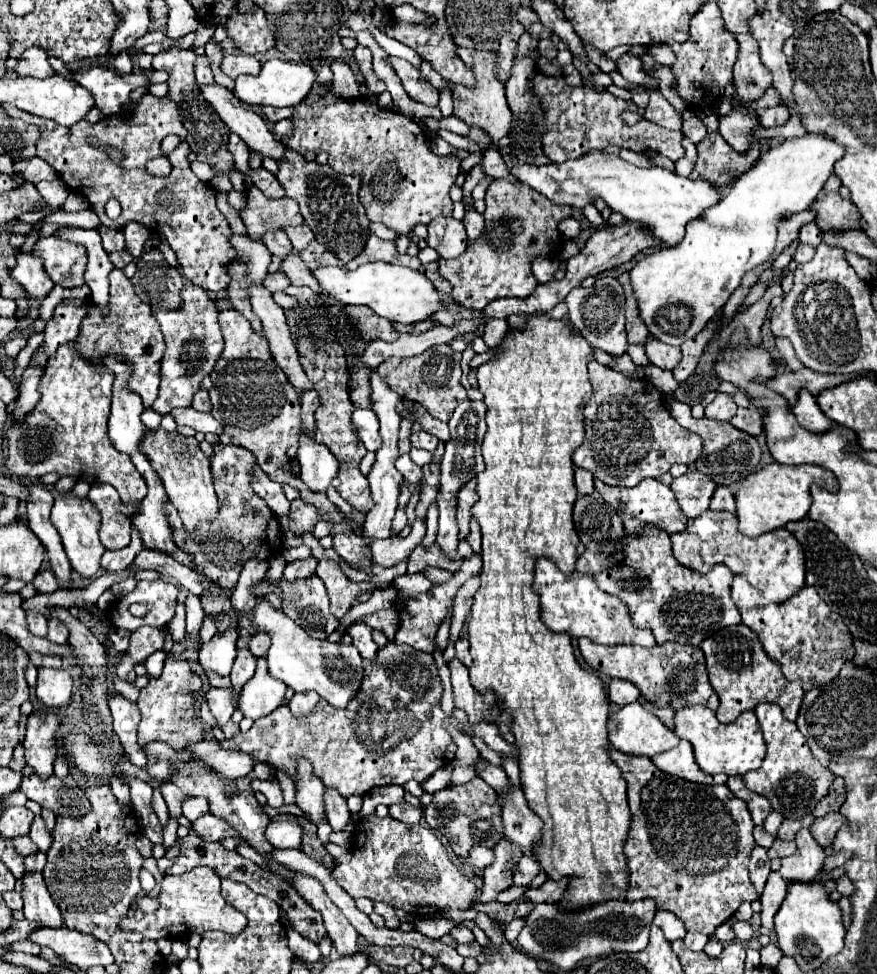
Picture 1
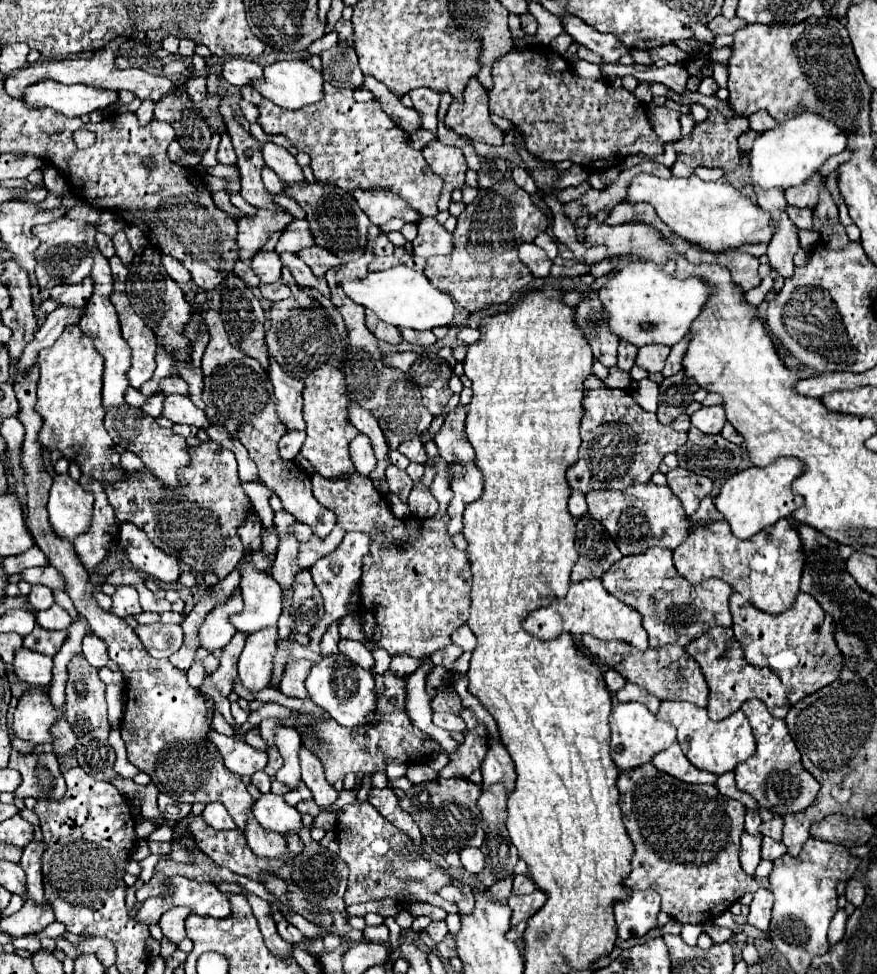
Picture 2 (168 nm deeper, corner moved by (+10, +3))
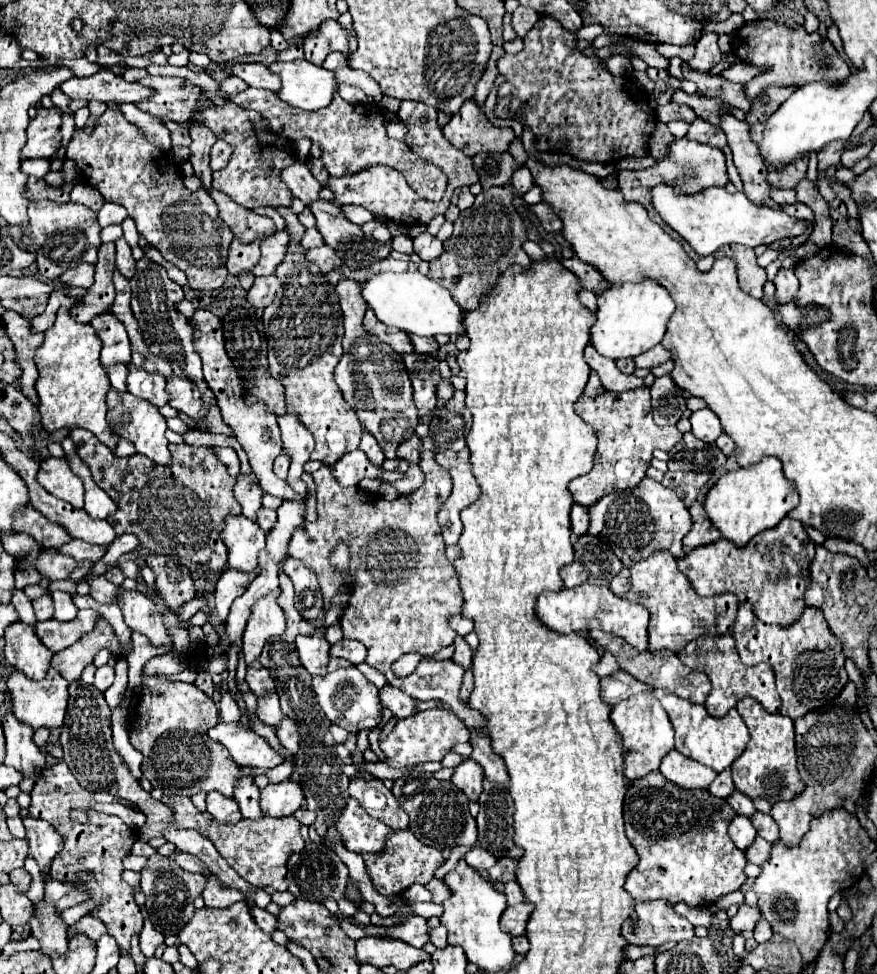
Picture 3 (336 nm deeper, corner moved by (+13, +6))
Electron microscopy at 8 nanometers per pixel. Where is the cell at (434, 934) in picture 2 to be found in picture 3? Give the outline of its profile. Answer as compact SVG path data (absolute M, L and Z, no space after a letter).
M410 916L404 924L400 926L392 926L388 930L388 938L394 938L394 940L402 940L410 946L416 946L416 948L422 948L428 940L430 940L430 924L426 918L422 916Z

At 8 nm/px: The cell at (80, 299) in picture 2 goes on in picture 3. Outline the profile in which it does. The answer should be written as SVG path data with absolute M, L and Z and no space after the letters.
M78 264L76 268L70 268L68 272L64 272L58 280L64 286L90 288L94 284L94 266L92 264Z

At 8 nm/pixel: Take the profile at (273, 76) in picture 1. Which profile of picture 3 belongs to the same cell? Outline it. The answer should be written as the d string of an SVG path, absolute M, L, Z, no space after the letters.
M292 60L292 62L272 62L268 70L280 76L282 86L276 96L300 110L320 110L330 104L338 84L334 74L310 64L308 60Z

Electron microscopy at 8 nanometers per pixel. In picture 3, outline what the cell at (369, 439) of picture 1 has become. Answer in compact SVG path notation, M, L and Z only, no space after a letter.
M360 448L348 452L346 456L342 456L342 460L338 460L338 464L334 464L334 476L342 486L354 486L362 478L380 478L382 474L382 466L370 462L366 452L362 452Z

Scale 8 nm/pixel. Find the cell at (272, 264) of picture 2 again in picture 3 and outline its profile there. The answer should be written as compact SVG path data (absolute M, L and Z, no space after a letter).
M276 232L274 236L268 236L266 240L262 240L262 256L258 260L258 264L254 266L254 274L256 276L268 276L274 274L276 266L284 260L286 254L286 246L288 246L288 232Z

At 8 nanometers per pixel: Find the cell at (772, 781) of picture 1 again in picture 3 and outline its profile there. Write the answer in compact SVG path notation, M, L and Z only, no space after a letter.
M742 698L736 704L736 710L740 712L742 720L746 722L750 730L750 742L746 750L732 764L732 776L734 776L736 790L746 794L752 800L764 798L770 804L776 804L780 800L786 800L786 802L794 800L798 794L804 792L804 782L796 766L792 718L766 712L762 704L758 704L754 698Z

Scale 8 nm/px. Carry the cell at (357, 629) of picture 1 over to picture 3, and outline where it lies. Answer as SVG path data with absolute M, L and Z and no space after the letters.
M340 640L330 648L330 656L340 656L350 660L354 666L366 660L366 648L356 640Z

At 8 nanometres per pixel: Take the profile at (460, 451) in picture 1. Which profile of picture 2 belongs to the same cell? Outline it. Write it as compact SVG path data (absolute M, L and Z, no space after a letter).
M457 407L445 417L441 431L435 435L439 455L451 465L453 473L461 473L463 463L475 459L475 451L465 437L465 417L467 407Z

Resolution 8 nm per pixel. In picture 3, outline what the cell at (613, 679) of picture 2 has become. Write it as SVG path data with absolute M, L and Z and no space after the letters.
M604 652L602 660L594 666L594 672L596 672L600 678L612 676L612 674L614 674L614 672L618 672L618 670L620 670L620 666L618 666L618 662L614 660L614 656L612 656L610 652Z

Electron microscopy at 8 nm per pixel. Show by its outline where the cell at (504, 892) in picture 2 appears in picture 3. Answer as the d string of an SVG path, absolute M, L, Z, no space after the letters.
M502 858L502 860L498 860L496 866L492 866L492 868L488 870L488 876L490 876L490 880L496 882L496 884L506 884L508 880L516 880L514 870L516 870L516 860L512 860L512 858Z

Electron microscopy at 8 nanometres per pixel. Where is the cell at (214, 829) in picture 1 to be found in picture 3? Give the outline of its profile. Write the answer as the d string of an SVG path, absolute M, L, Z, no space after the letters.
M210 792L206 798L206 804L212 818L220 824L236 824L238 820L242 820L234 798L224 798L220 792Z

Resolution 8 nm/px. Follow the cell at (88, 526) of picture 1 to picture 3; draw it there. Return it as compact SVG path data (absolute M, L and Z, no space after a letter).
M46 458L38 470L38 484L52 496L70 502L74 508L84 506L84 486L78 476L72 474L66 458Z

